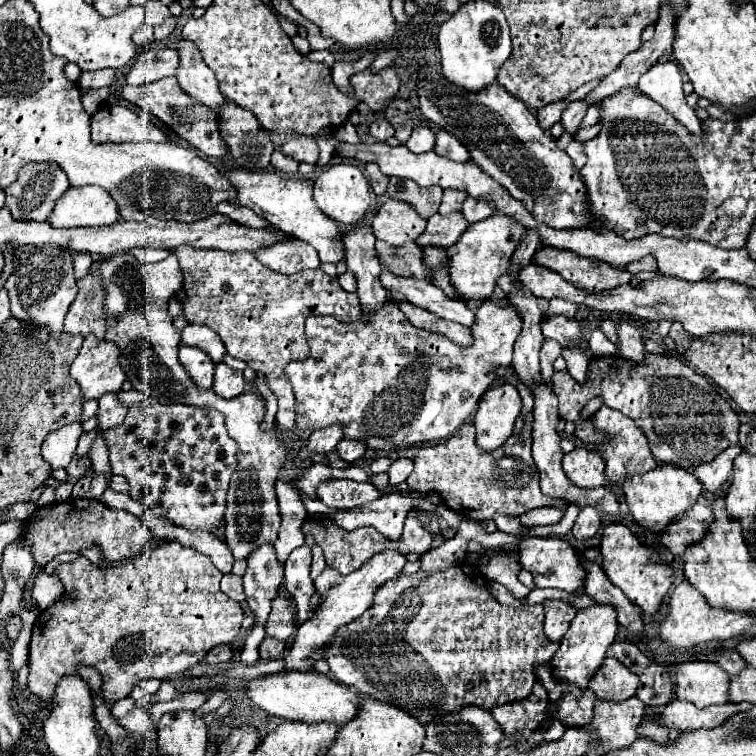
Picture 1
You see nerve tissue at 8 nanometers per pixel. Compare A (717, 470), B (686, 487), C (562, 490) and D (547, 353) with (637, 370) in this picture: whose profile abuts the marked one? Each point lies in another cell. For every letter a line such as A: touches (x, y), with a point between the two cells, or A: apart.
A: touches (715, 457)
B: touches (676, 466)
C: touches (557, 402)
D: touches (551, 379)

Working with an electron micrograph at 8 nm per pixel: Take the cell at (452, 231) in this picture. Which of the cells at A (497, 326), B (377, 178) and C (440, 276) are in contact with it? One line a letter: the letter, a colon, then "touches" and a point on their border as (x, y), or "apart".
A: apart
B: apart
C: touches (437, 246)

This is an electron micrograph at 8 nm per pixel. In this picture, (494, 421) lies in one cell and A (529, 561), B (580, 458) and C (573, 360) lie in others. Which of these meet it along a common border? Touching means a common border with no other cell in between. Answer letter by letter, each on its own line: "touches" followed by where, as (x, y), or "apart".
A: apart
B: apart
C: apart

